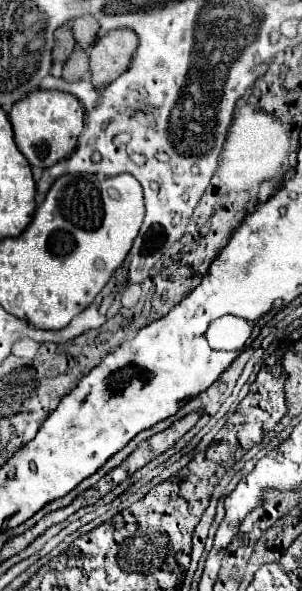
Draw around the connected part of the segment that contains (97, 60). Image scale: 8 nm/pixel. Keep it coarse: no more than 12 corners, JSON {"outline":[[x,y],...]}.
{"outline":[[113,29],[91,47],[91,83],[109,85],[127,67],[139,37]]}

